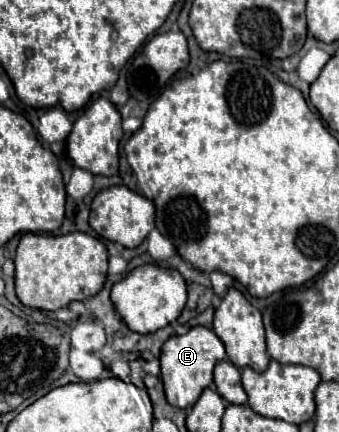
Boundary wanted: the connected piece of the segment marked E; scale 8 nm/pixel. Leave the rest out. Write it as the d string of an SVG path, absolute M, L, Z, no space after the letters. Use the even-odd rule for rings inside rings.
M193 326L183 336L171 336L161 348L161 380L165 386L165 396L171 406L191 408L201 392L213 384L215 362L225 360L223 342L217 334L205 326Z

